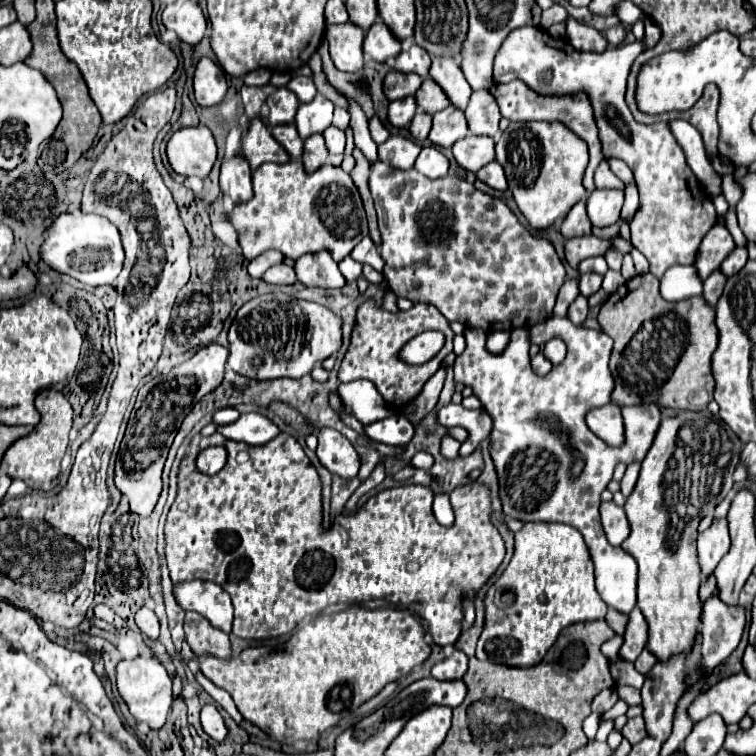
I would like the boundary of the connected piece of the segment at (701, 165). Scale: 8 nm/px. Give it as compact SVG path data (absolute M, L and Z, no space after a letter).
M671 121L669 127L673 129L673 135L677 137L677 141L683 145L687 163L693 169L693 173L697 175L697 179L705 185L707 193L711 197L721 195L721 177L715 173L715 169L711 165L711 159L705 151L701 133L697 133L697 129L693 129L685 121Z

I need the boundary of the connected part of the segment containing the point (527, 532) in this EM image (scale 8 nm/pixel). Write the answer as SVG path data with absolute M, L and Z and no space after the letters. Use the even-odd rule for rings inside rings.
M525 523L521 531L515 533L515 555L509 563L509 567L505 569L505 573L501 575L501 579L489 587L487 591L487 597L485 597L485 609L487 609L487 617L485 617L485 629L483 629L483 635L479 637L479 643L477 643L477 657L481 661L489 661L489 663L501 663L501 665L511 665L511 667L531 667L531 665L537 665L545 653L551 649L551 645L557 641L561 629L565 629L567 625L573 625L573 623L579 623L579 621L593 621L593 619L605 619L605 613L607 613L607 605L605 601L599 597L597 589L595 589L595 575L593 575L593 561L591 561L591 555L589 555L589 549L583 541L583 535L575 529L575 527L569 527L565 523Z

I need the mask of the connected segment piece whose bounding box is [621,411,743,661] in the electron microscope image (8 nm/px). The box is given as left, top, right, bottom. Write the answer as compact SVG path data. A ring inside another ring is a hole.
M692 411L680 412L675 417L665 417L659 425L659 431L655 435L655 441L647 453L647 457L641 463L639 481L631 493L631 497L625 503L625 513L631 523L631 535L623 541L623 549L633 555L633 559L639 565L639 583L637 583L637 605L641 613L645 613L647 625L649 625L649 641L647 649L657 657L657 661L667 661L673 655L689 653L693 649L695 637L699 633L701 625L701 599L699 599L699 583L701 583L701 567L697 559L697 525L699 521L713 511L725 495L733 487L733 471L739 461L739 453L743 443L737 439L737 435L725 429L725 435L717 439L719 447L703 447L693 441L693 447L687 445L687 441L679 441L679 429L683 427L683 421L695 420L698 414Z

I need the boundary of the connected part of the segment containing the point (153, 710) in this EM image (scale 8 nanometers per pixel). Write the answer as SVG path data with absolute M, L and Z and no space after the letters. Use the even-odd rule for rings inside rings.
M139 657L133 661L121 661L117 665L117 689L137 721L147 723L151 729L161 729L165 725L173 703L173 693L171 679L157 659Z

